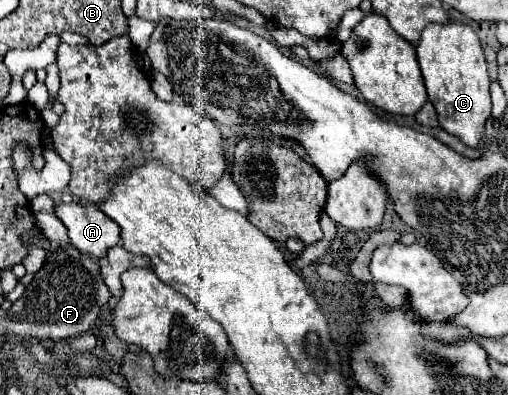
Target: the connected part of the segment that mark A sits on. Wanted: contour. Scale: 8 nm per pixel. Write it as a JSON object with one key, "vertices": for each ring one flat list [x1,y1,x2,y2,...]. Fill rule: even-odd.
{"vertices":[[61,203,55,213,69,229,71,245,93,259,101,259,109,247,119,243,119,227,97,205]]}

